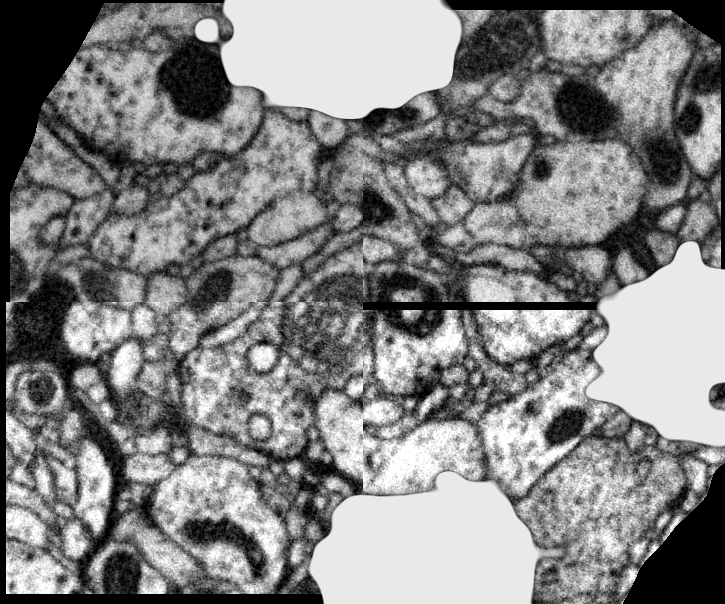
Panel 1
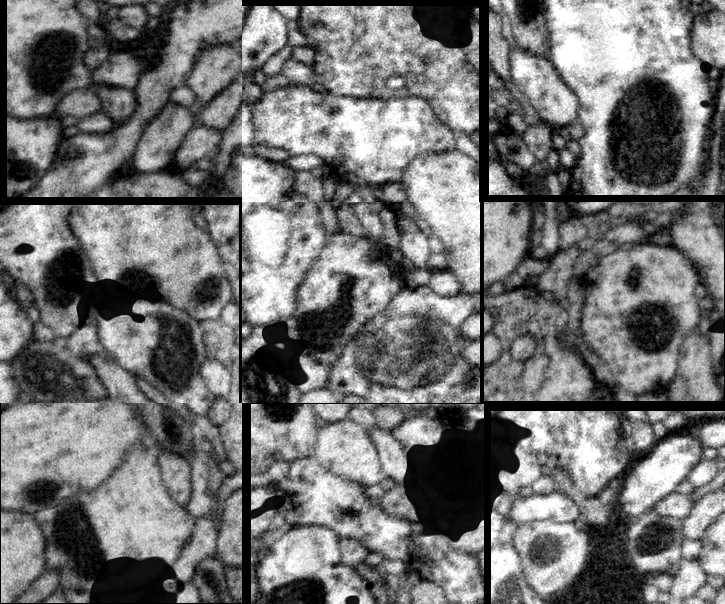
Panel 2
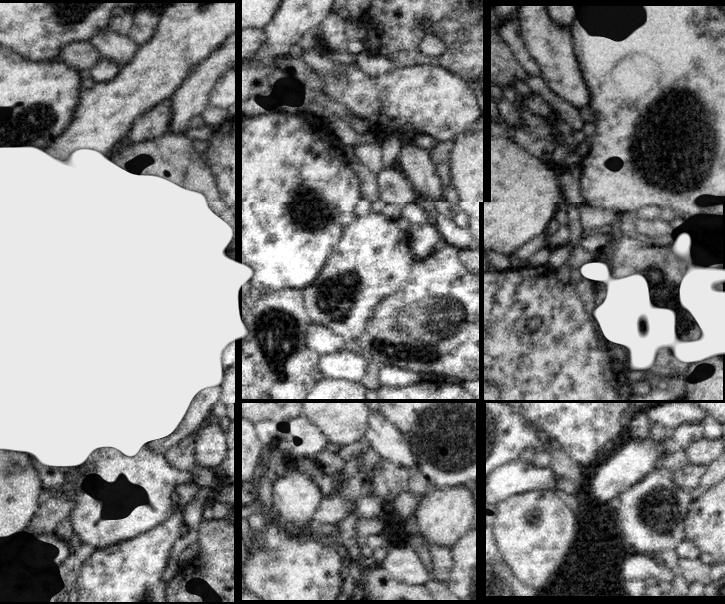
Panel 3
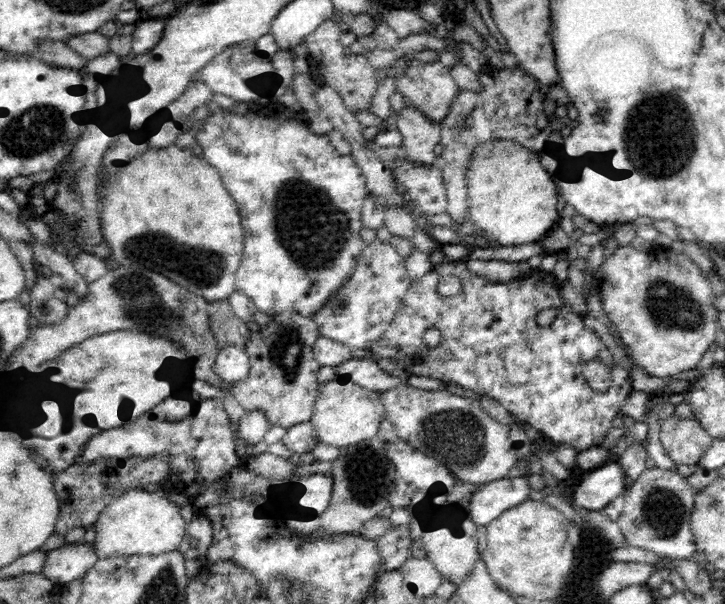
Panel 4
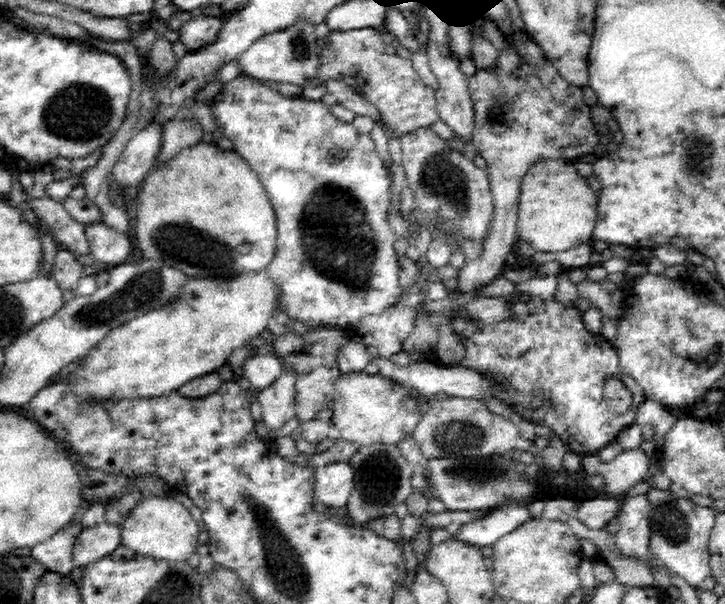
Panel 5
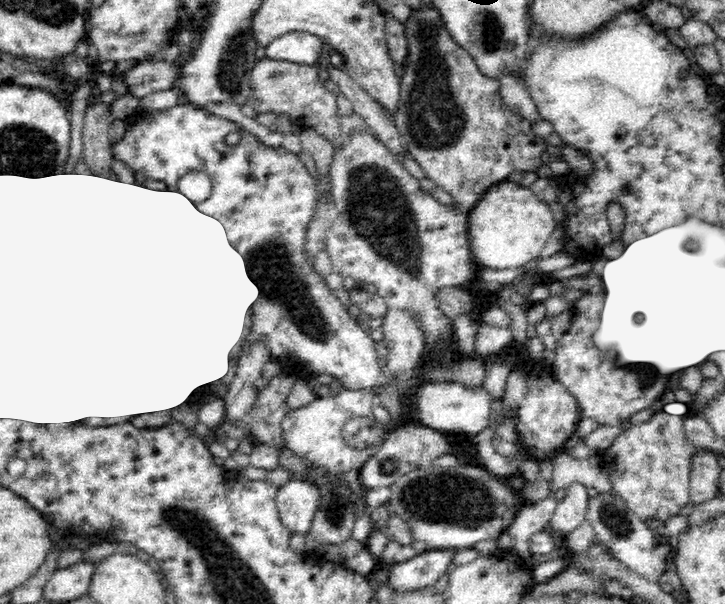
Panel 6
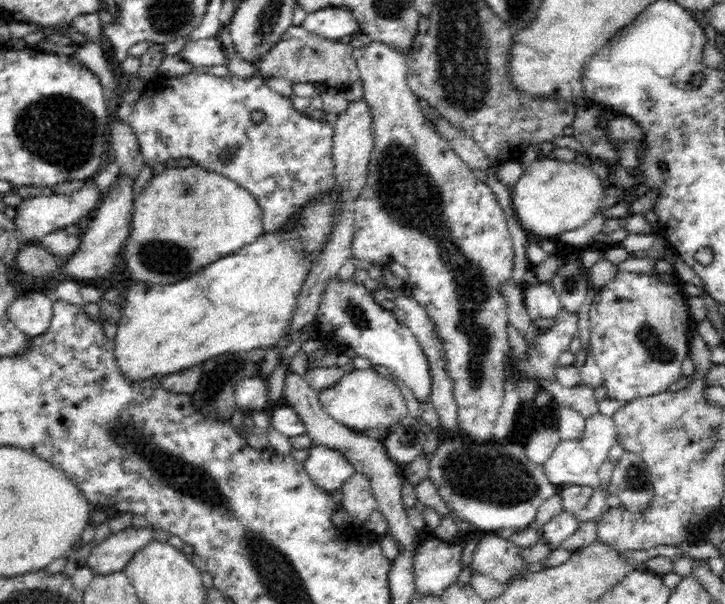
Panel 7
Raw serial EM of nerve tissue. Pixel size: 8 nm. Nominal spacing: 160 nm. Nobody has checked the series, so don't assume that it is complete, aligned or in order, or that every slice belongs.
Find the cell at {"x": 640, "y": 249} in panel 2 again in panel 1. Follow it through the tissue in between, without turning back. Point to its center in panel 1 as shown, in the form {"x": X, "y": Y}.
{"x": 211, "y": 508}

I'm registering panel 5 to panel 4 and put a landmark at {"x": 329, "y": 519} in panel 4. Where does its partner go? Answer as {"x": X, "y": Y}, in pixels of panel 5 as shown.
{"x": 340, "y": 518}

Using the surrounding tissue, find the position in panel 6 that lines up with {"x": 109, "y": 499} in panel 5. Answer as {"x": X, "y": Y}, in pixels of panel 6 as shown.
{"x": 66, "y": 542}

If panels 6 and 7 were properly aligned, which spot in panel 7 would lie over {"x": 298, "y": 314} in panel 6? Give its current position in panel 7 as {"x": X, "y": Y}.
{"x": 328, "y": 285}

